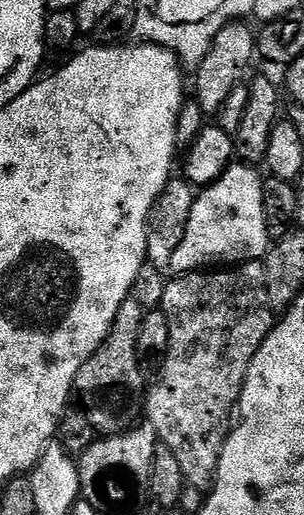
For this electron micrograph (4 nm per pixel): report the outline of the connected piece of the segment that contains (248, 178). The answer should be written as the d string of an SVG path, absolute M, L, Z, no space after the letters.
M235 163L219 181L205 186L195 196L184 243L180 243L180 247L176 247L176 255L172 255L171 274L196 273L221 265L245 265L247 261L265 258L272 248L272 225L266 216L263 178L258 177L258 172L257 168L245 163Z

